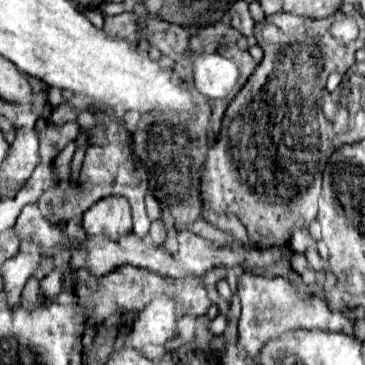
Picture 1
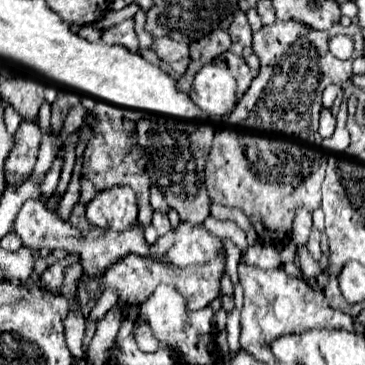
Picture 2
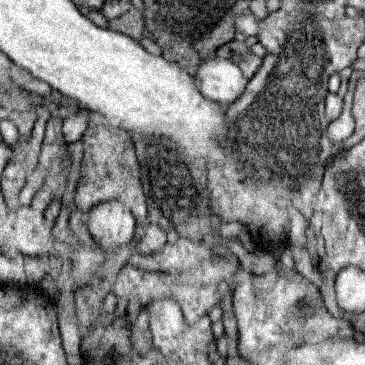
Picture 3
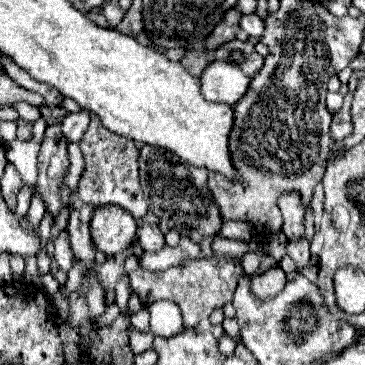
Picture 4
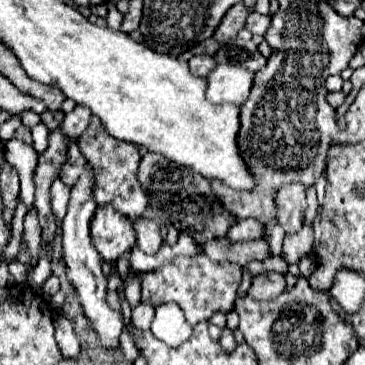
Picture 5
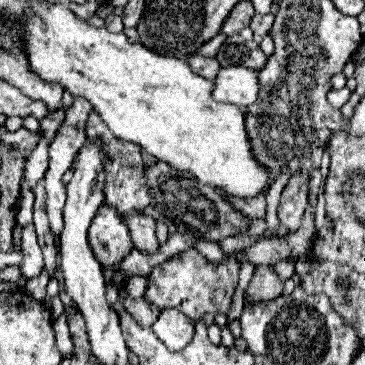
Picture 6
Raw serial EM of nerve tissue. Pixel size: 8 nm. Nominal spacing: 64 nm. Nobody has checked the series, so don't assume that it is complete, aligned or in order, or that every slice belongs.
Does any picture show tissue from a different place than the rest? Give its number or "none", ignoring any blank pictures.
none

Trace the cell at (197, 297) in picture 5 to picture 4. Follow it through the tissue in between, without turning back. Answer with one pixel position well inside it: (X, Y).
(204, 284)

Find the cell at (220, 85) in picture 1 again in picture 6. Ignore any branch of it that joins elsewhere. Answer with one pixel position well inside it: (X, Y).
(239, 86)

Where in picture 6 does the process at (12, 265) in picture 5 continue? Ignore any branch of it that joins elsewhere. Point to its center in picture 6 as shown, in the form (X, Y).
(10, 274)

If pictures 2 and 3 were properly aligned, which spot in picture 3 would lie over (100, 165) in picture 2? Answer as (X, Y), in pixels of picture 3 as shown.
(97, 174)

